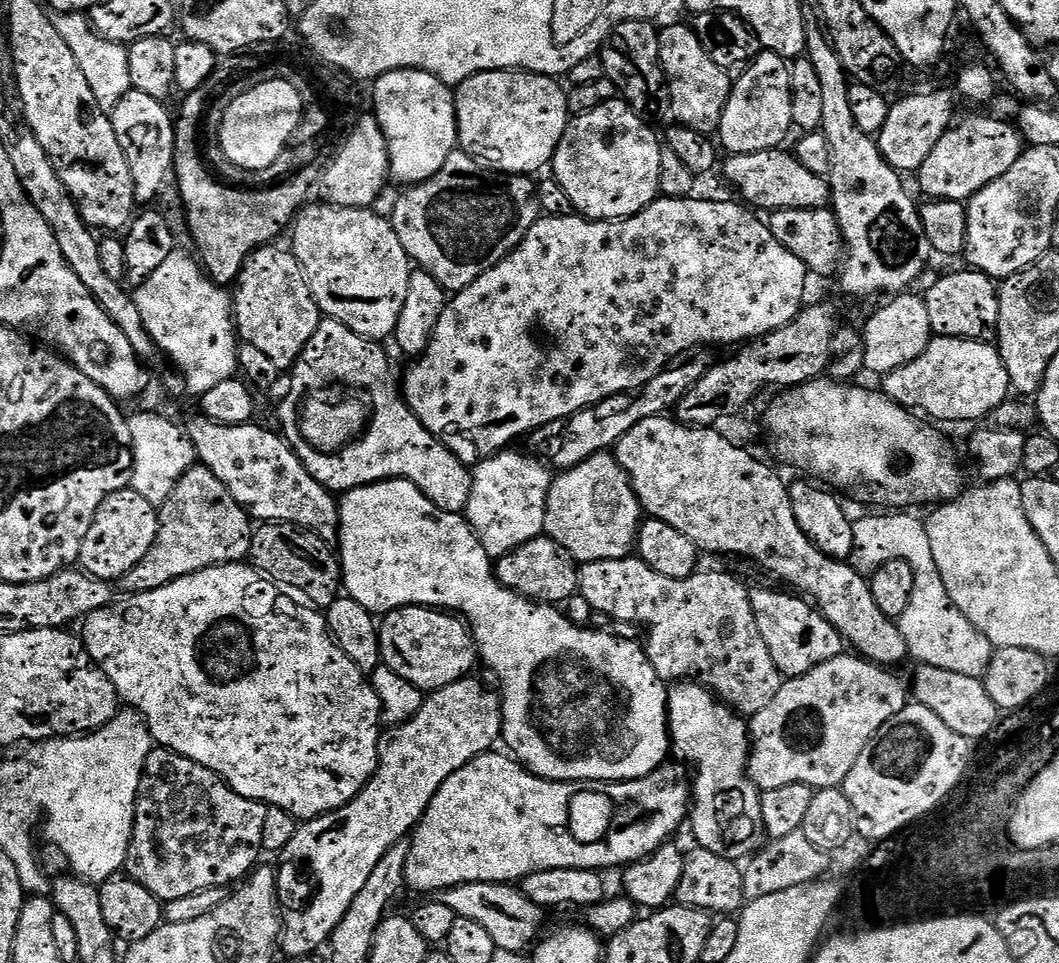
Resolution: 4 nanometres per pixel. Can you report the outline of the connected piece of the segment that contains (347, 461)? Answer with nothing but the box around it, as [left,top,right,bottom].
[280,319,472,513]

